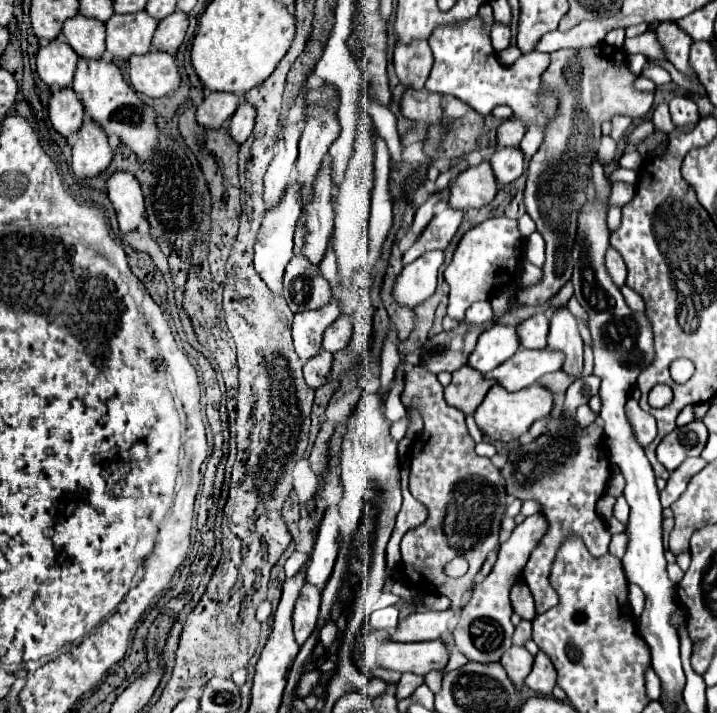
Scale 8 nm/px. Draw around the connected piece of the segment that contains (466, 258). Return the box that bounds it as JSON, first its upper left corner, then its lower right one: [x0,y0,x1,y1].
[444,218,522,322]

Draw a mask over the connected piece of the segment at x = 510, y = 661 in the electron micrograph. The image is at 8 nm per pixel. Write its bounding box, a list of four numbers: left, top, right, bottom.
[500,646,534,688]

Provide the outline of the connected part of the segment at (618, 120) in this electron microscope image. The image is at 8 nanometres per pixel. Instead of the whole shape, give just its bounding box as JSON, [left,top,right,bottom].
[610,114,632,140]

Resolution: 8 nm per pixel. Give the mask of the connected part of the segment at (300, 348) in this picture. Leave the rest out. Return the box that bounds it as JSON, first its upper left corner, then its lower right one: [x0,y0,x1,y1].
[292,298,340,360]

